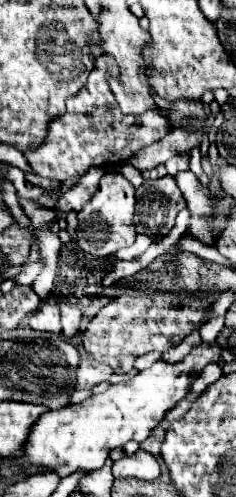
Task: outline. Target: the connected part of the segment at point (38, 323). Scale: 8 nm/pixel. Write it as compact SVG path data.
M41 303L41 307L37 309L37 313L33 313L29 317L29 325L33 329L41 329L41 331L61 331L61 323L59 323L59 307L57 303Z

